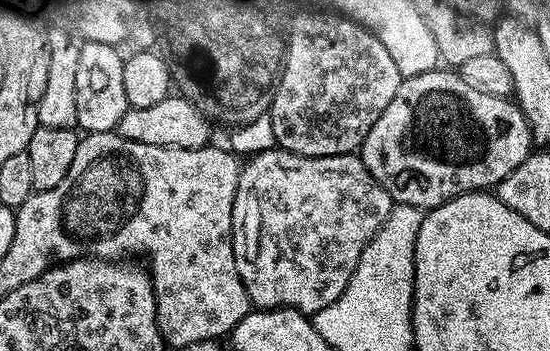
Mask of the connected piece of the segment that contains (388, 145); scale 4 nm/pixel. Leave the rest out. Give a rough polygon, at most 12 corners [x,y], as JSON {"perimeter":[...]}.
{"perimeter":[[454,70],[400,82],[361,158],[395,203],[494,188],[532,151],[518,103]]}

